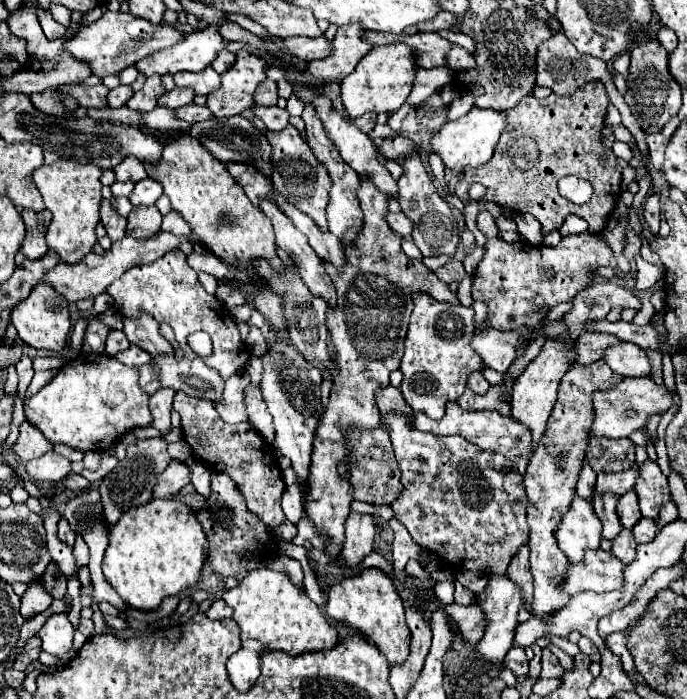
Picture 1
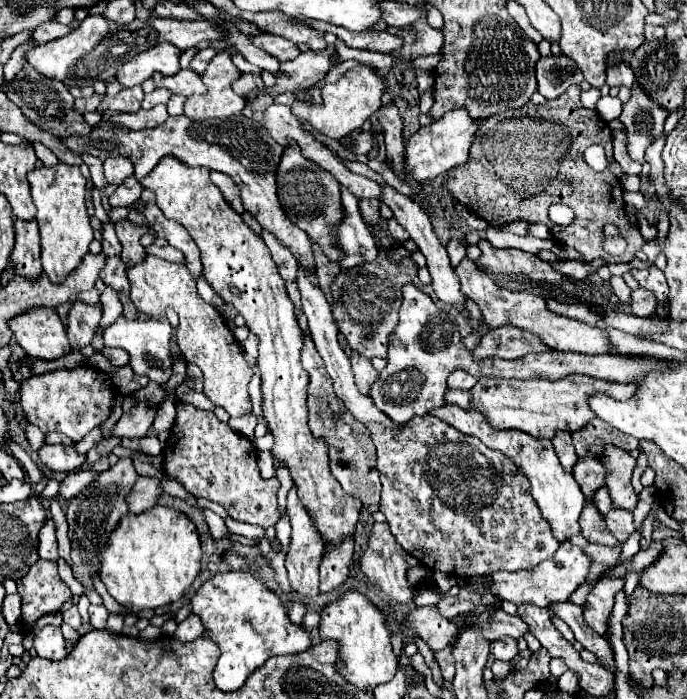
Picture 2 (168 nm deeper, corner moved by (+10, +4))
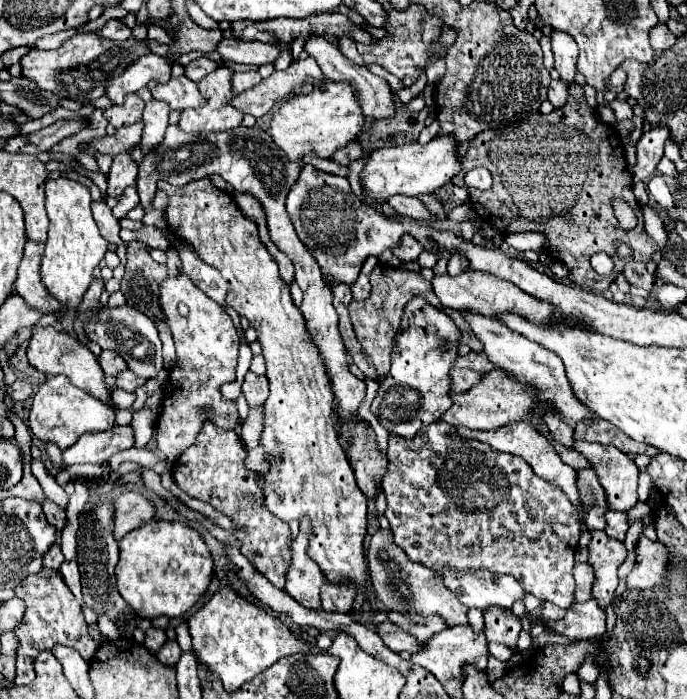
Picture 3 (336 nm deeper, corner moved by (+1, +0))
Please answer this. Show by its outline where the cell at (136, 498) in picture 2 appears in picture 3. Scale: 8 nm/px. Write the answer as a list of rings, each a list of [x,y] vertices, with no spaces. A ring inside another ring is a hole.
[[[120,491],[112,497],[114,505],[114,539],[122,539],[128,531],[154,519],[154,507],[138,493]]]

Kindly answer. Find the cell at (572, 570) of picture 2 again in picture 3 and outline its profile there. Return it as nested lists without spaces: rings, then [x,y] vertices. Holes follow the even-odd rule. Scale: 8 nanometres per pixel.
[[[438,571],[442,575],[442,583],[466,605],[466,607],[476,607],[476,609],[486,609],[492,605],[510,609],[514,601],[524,599],[524,589],[522,585],[512,577],[512,575],[496,575],[490,571]]]

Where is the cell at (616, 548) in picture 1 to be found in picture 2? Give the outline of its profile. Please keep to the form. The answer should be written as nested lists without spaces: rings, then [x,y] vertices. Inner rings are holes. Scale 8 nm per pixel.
[[[587,545],[583,551],[593,559],[591,569],[589,569],[589,575],[587,575],[587,581],[589,581],[589,579],[597,579],[603,571],[607,571],[609,567],[615,565],[615,561],[617,561],[619,555],[621,555],[621,545],[617,545],[617,547]]]

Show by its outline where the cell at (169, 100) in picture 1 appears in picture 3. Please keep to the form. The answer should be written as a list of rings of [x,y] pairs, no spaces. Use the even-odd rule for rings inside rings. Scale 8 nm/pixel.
[[[156,99],[144,105],[144,115],[142,115],[144,131],[142,131],[142,141],[140,141],[140,151],[144,155],[146,151],[156,147],[164,139],[164,131],[168,127],[168,113],[170,113],[170,107]]]

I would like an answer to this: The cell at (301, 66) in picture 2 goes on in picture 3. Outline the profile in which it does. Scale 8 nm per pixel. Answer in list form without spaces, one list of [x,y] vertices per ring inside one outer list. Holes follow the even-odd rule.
[[[308,57],[304,61],[302,59],[292,61],[292,65],[284,71],[274,71],[268,79],[262,79],[262,83],[258,83],[258,87],[252,87],[250,91],[236,95],[230,101],[230,105],[260,119],[272,111],[274,103],[284,101],[292,93],[294,87],[304,85],[306,77],[314,77],[314,79],[324,77],[312,57]]]

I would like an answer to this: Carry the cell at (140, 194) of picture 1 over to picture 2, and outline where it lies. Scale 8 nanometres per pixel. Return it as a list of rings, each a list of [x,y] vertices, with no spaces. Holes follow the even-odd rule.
[[[131,175],[131,177],[127,177],[119,187],[117,187],[117,191],[111,195],[111,199],[109,199],[109,205],[111,207],[129,207],[129,205],[133,205],[139,197],[141,197],[141,193],[143,193],[143,187],[141,187],[141,183]]]

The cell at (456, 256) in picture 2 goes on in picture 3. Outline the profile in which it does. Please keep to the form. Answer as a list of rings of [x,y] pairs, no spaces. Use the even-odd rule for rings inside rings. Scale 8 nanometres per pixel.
[[[452,255],[450,257],[450,261],[448,261],[448,273],[450,275],[458,275],[458,273],[462,273],[464,269],[468,269],[468,263],[466,263],[466,259],[464,259],[464,255]]]

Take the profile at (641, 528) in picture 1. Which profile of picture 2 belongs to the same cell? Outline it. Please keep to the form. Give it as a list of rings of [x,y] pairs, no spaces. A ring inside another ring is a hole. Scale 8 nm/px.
[[[613,509],[613,511],[609,511],[609,515],[605,515],[605,521],[607,521],[607,527],[617,537],[619,543],[625,543],[629,539],[629,535],[635,531],[633,513],[629,513],[625,509]]]

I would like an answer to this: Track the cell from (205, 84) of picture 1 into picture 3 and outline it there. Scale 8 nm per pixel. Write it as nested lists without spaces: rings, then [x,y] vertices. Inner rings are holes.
[[[172,77],[166,85],[160,83],[150,83],[148,85],[150,93],[154,99],[158,101],[166,101],[170,109],[174,111],[184,111],[188,107],[196,109],[204,105],[204,97],[198,91],[198,85],[194,81],[190,81],[188,77]]]

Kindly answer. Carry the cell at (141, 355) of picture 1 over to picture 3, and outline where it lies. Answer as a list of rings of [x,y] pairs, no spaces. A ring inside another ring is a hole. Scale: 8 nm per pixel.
[[[102,351],[98,355],[98,363],[106,375],[118,375],[126,369],[126,361],[116,351]]]

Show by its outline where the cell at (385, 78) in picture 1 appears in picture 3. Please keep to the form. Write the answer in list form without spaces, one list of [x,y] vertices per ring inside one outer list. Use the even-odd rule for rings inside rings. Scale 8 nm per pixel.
[[[326,81],[324,91],[314,89],[308,95],[296,95],[288,99],[278,111],[274,111],[268,133],[290,161],[300,161],[308,153],[328,159],[338,147],[350,143],[362,125],[362,109],[352,93],[352,87],[348,87],[348,83]]]

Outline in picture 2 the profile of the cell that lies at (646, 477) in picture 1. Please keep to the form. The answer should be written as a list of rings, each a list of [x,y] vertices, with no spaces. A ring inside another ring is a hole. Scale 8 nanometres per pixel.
[[[605,447],[605,453],[599,457],[599,461],[609,471],[607,487],[609,487],[613,503],[621,509],[633,511],[639,501],[639,495],[635,493],[631,485],[631,475],[637,461],[627,451],[617,449],[617,447]]]

